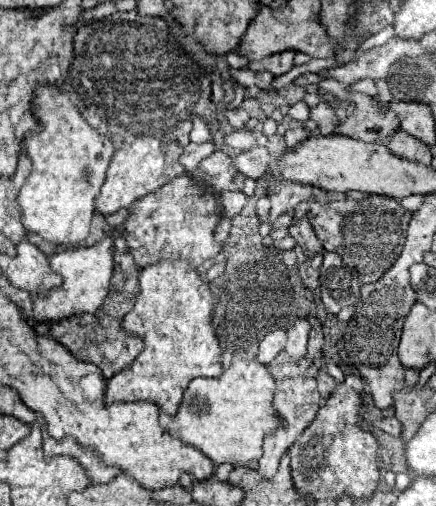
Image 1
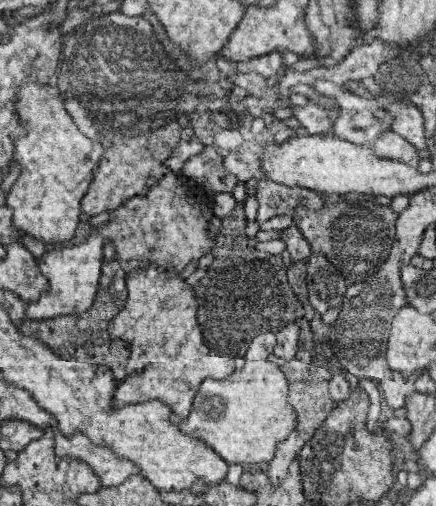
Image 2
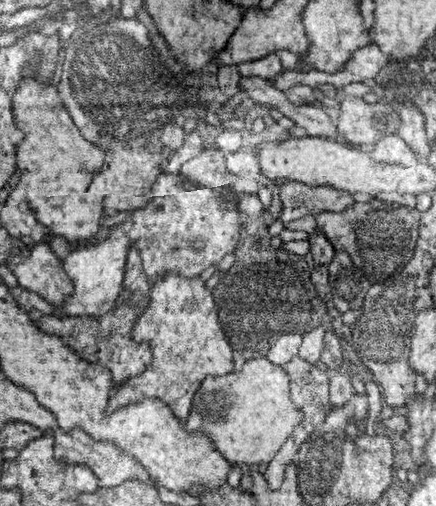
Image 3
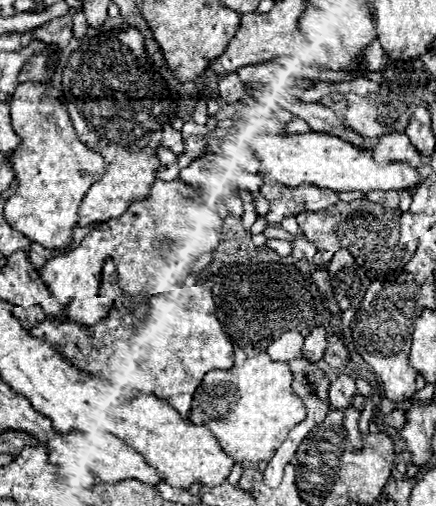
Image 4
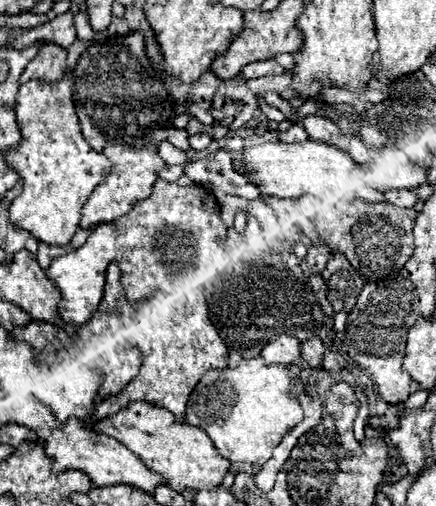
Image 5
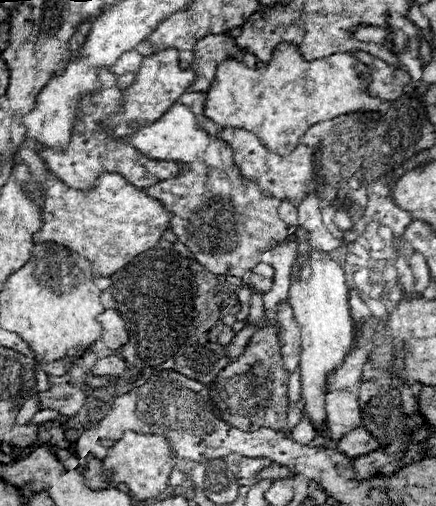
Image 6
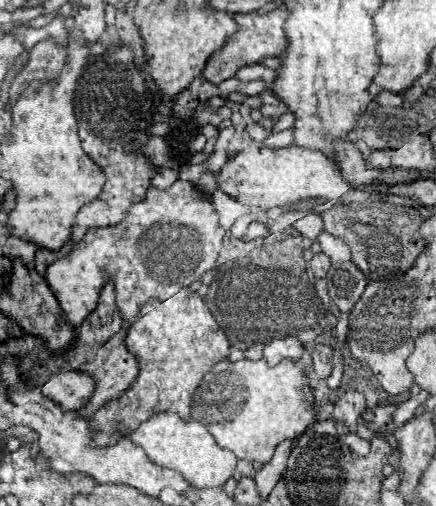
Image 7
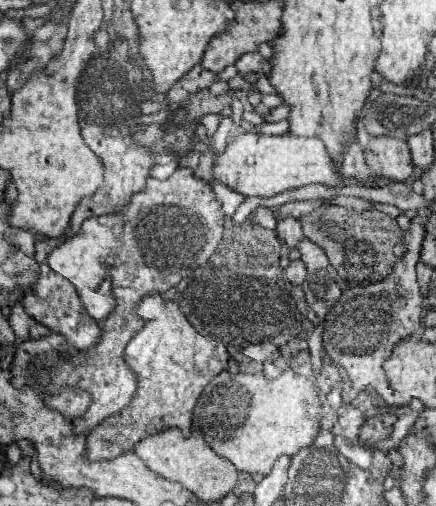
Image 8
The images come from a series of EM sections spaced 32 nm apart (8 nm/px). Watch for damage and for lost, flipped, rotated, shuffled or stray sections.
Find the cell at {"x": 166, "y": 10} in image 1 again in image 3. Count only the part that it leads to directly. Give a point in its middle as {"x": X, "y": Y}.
{"x": 133, "y": 4}

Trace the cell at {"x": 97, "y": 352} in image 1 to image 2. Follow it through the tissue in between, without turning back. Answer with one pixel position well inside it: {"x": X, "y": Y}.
{"x": 85, "y": 340}

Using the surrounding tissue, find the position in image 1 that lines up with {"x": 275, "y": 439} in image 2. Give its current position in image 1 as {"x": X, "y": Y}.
{"x": 263, "y": 439}

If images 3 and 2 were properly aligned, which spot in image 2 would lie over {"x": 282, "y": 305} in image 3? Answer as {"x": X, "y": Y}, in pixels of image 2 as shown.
{"x": 258, "y": 307}

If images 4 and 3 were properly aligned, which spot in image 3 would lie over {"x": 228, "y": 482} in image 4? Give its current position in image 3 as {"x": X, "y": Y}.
{"x": 227, "y": 486}

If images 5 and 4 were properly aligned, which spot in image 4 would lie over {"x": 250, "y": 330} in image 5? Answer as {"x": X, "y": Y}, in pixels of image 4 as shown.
{"x": 256, "y": 328}

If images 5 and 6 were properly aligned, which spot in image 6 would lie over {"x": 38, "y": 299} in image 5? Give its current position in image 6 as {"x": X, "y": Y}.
{"x": 148, "y": 96}

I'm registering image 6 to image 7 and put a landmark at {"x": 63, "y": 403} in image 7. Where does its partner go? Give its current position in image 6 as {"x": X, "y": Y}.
{"x": 34, "y": 115}

